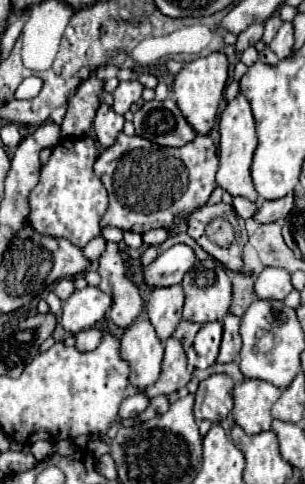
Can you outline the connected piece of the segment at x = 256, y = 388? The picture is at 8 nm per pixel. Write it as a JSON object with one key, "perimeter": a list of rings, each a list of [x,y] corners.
{"perimeter":[[[245,379],[233,389],[233,419],[255,435],[271,429],[271,405],[281,397],[281,389],[261,379]]]}

